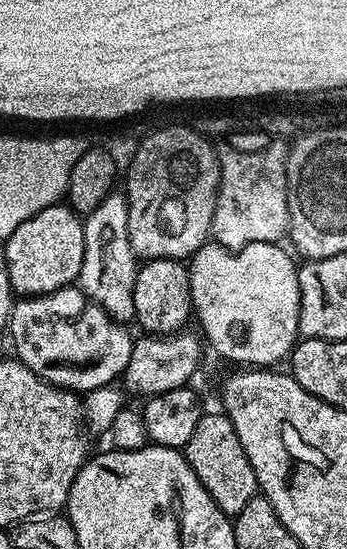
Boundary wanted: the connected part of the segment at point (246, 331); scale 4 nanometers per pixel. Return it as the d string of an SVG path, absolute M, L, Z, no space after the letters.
M214 241L203 244L189 260L189 285L194 318L207 334L206 342L223 359L232 359L235 365L250 365L267 369L286 360L299 333L299 267L291 260L290 250L282 251L279 243L250 243L239 251L230 251Z

